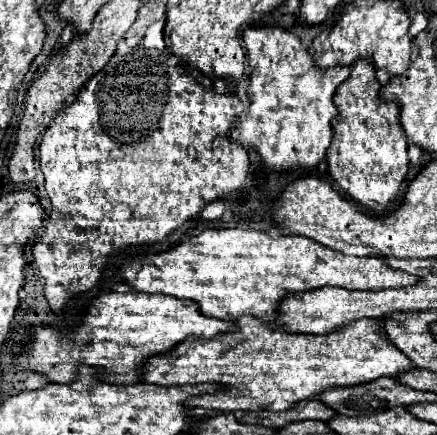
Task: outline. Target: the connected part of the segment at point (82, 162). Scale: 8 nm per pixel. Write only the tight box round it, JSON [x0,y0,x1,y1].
[32,40,249,314]

